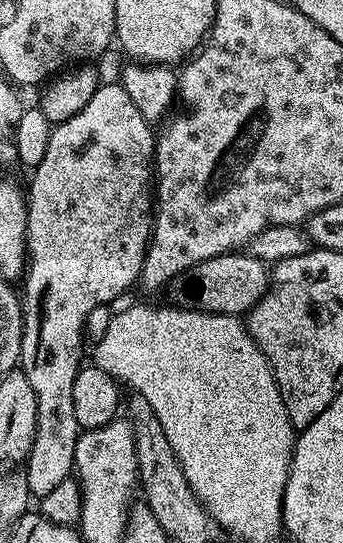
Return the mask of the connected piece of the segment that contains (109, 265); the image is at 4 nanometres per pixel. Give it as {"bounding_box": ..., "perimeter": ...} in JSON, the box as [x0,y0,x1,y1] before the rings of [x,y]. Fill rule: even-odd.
{"bounding_box":[20,82,156,497],"perimeter":[[[103,82],[92,93],[92,97],[82,109],[68,121],[57,124],[50,132],[48,141],[48,153],[40,165],[33,168],[30,179],[30,191],[26,195],[26,250],[28,252],[28,266],[24,272],[24,284],[26,292],[21,292],[22,301],[22,357],[20,370],[28,377],[28,385],[34,387],[36,393],[36,433],[32,441],[30,455],[24,464],[26,484],[31,496],[41,497],[52,493],[60,481],[71,478],[74,469],[74,446],[80,434],[80,428],[76,421],[76,409],[72,405],[72,381],[76,381],[82,359],[82,330],[86,327],[86,318],[93,313],[97,307],[118,299],[130,286],[137,284],[142,271],[142,262],[146,256],[146,246],[150,244],[150,228],[152,226],[152,212],[154,209],[154,196],[152,194],[152,164],[154,162],[154,141],[156,135],[151,124],[147,123],[145,117],[132,105],[132,99],[122,87],[121,82]]]}

